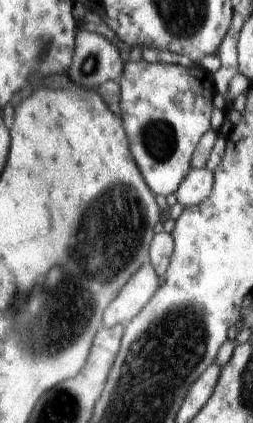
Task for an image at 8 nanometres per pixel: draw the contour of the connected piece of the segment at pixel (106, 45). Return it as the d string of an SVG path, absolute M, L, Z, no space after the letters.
M77 26L75 53L67 73L73 84L81 87L99 87L103 81L119 81L125 62L118 48L97 32Z

